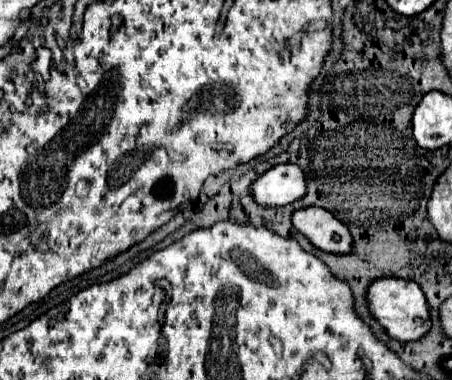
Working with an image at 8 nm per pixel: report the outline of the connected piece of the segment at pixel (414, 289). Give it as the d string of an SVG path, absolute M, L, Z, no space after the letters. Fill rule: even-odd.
M379 278L369 286L369 306L373 316L383 324L383 328L389 332L391 338L409 342L419 340L431 330L431 316L429 306L423 290L413 280L403 278Z

